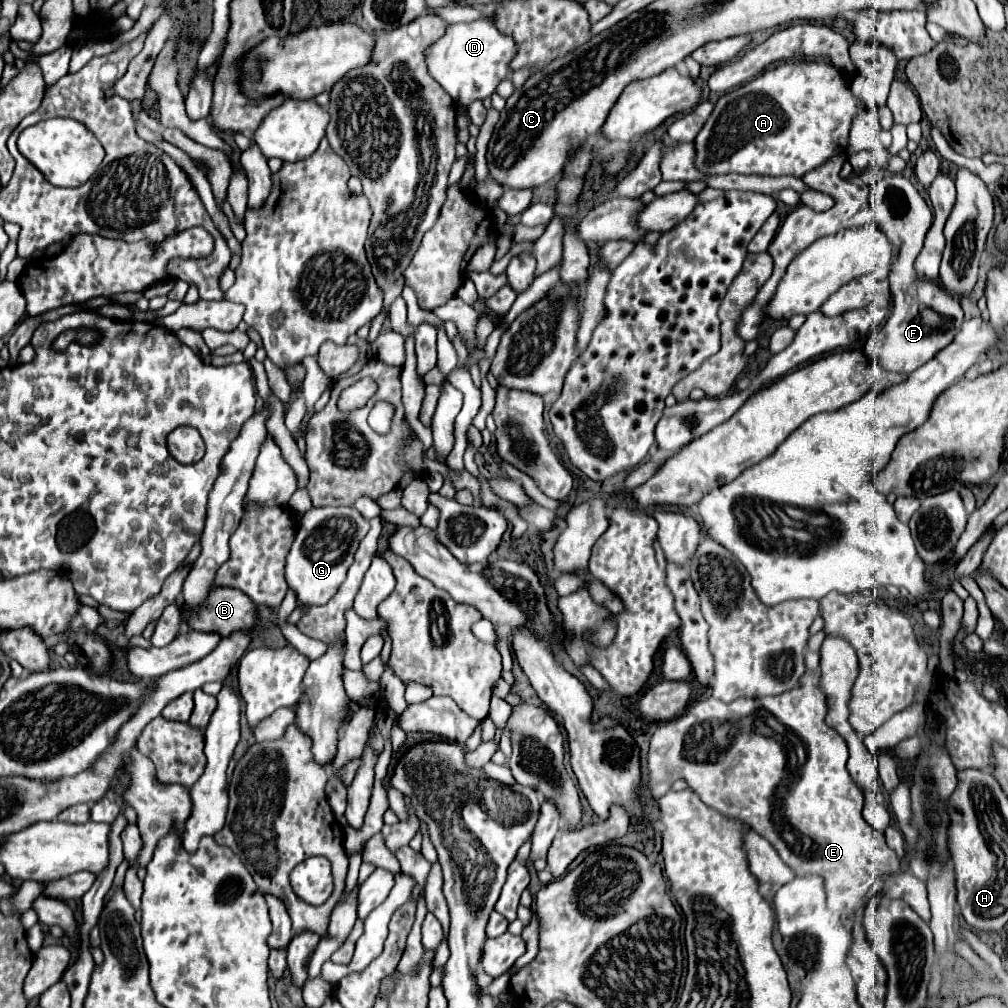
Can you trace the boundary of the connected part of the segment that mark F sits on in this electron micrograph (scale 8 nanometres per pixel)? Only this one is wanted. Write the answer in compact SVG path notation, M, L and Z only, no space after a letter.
M900 173L884 175L872 189L872 211L878 219L878 227L894 245L894 259L888 277L894 309L882 329L868 339L864 353L870 361L874 361L878 369L912 373L914 369L918 369L918 365L930 361L930 357L934 357L938 349L944 349L946 343L954 339L962 325L964 313L958 299L950 297L944 287L930 281L918 281L920 275L914 269L914 261L922 251L924 237L932 225L932 211L920 197L916 187Z

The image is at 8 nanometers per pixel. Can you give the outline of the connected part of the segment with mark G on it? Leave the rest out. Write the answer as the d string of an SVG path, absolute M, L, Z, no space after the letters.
M320 507L304 513L302 529L298 531L292 549L286 557L286 581L304 605L328 603L342 585L348 567L354 561L358 543L368 533L368 521L352 507Z

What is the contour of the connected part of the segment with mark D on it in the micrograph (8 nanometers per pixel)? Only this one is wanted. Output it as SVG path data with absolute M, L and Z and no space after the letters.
M478 19L474 23L448 25L444 35L426 49L428 73L440 83L440 87L458 103L470 105L476 99L490 97L498 83L510 75L508 63L514 57L516 45L510 35L496 29L494 21Z

